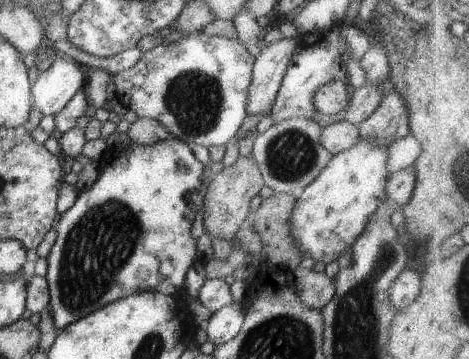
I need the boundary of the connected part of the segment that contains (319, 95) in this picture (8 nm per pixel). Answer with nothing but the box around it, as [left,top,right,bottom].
[312,81,348,117]

